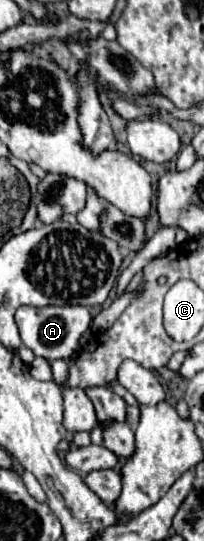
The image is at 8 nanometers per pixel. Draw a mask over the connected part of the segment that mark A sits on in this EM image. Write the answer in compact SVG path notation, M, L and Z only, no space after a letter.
M64 305L64 307L20 307L16 311L16 325L22 337L22 343L34 351L34 355L44 357L48 361L54 359L72 359L78 351L78 341L82 333L90 327L92 315L88 307L82 305Z

